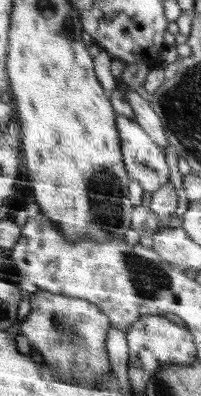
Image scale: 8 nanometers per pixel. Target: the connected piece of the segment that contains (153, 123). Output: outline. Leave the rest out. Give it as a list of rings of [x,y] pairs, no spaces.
[[[136,89],[125,90],[124,94],[134,111],[134,119],[151,135],[151,139],[155,139],[155,143],[165,153],[165,146],[169,143],[165,136],[166,133],[164,132],[161,119],[158,118],[151,105],[147,103],[145,97],[137,94]]]

